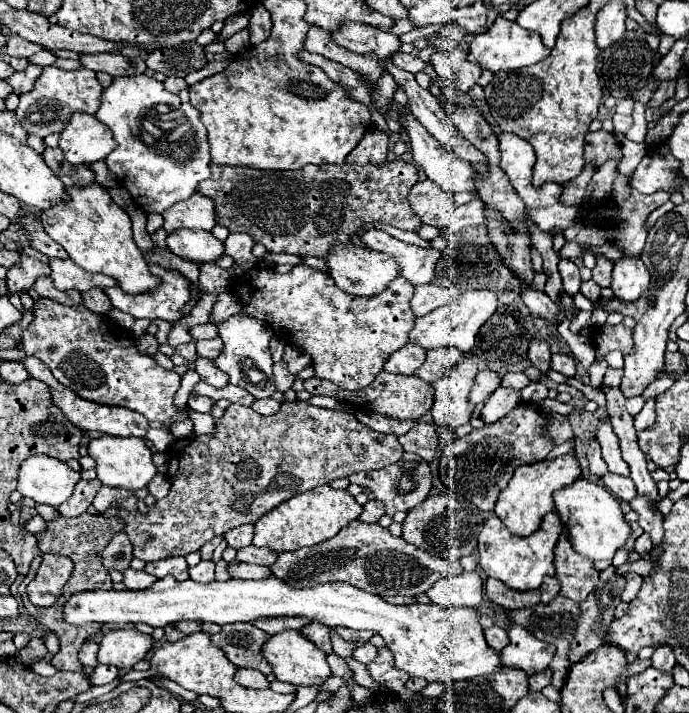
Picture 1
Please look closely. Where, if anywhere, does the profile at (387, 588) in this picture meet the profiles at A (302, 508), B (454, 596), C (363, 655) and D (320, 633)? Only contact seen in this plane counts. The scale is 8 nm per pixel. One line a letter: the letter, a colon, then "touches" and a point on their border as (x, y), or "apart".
A: touches (319, 542)
B: touches (441, 578)
C: apart
D: apart

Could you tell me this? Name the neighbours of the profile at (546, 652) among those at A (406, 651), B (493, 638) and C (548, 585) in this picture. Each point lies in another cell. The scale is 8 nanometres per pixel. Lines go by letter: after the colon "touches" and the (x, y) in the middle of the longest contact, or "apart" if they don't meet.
A: touches (500, 659)
B: touches (508, 641)
C: apart

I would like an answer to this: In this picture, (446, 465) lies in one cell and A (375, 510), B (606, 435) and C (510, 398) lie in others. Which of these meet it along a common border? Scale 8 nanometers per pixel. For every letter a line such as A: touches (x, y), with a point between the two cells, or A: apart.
A: apart
B: apart
C: touches (503, 416)

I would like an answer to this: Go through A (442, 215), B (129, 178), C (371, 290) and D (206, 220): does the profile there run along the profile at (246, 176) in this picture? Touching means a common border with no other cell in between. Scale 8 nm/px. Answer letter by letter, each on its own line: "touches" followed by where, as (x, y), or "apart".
A: touches (410, 205)
B: touches (205, 179)
C: touches (336, 245)
D: touches (213, 204)

